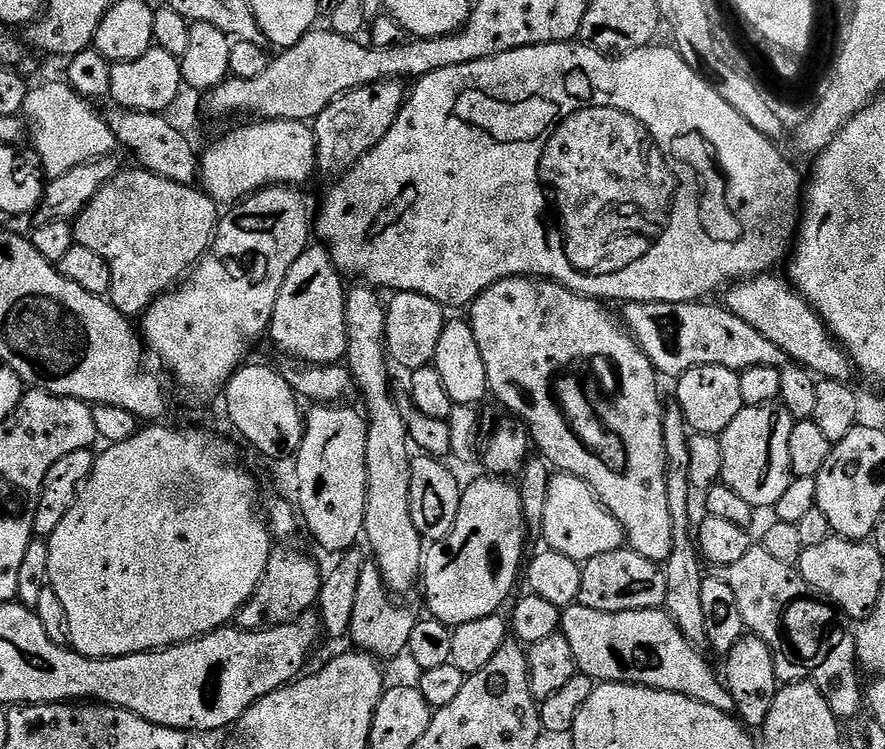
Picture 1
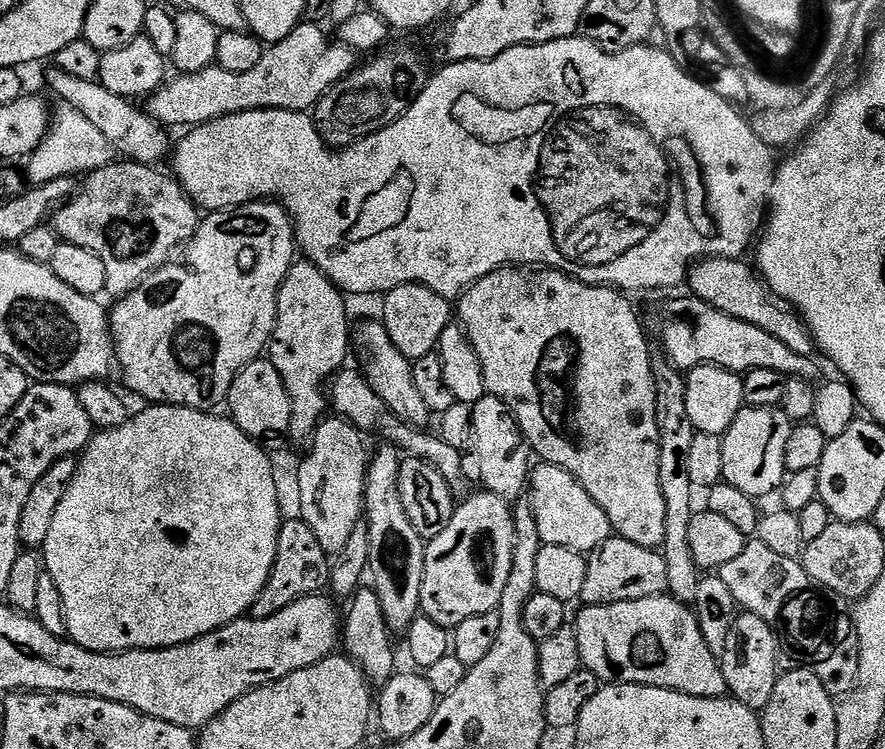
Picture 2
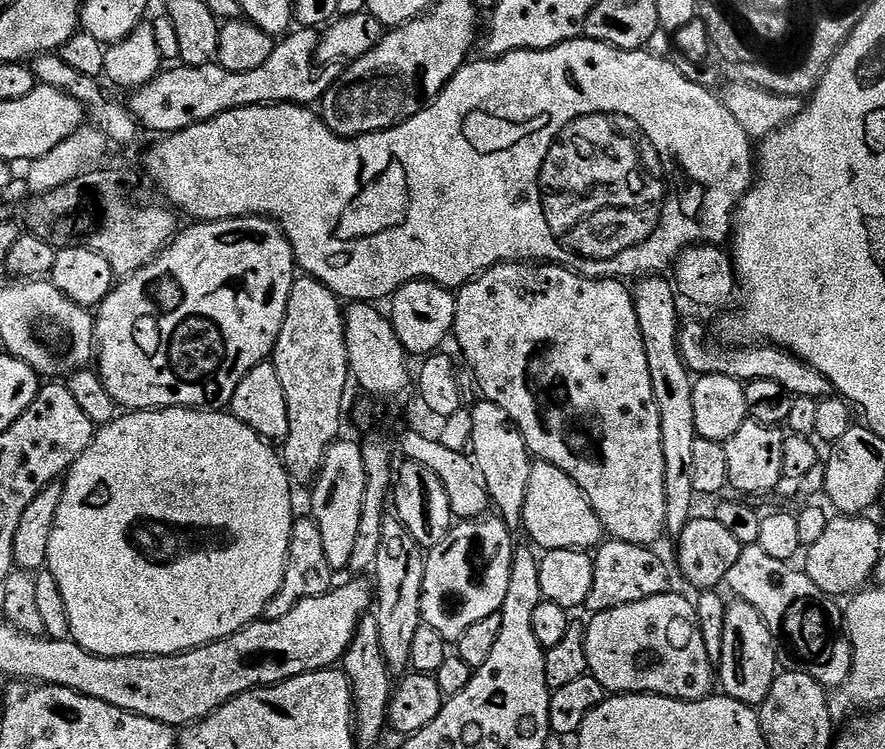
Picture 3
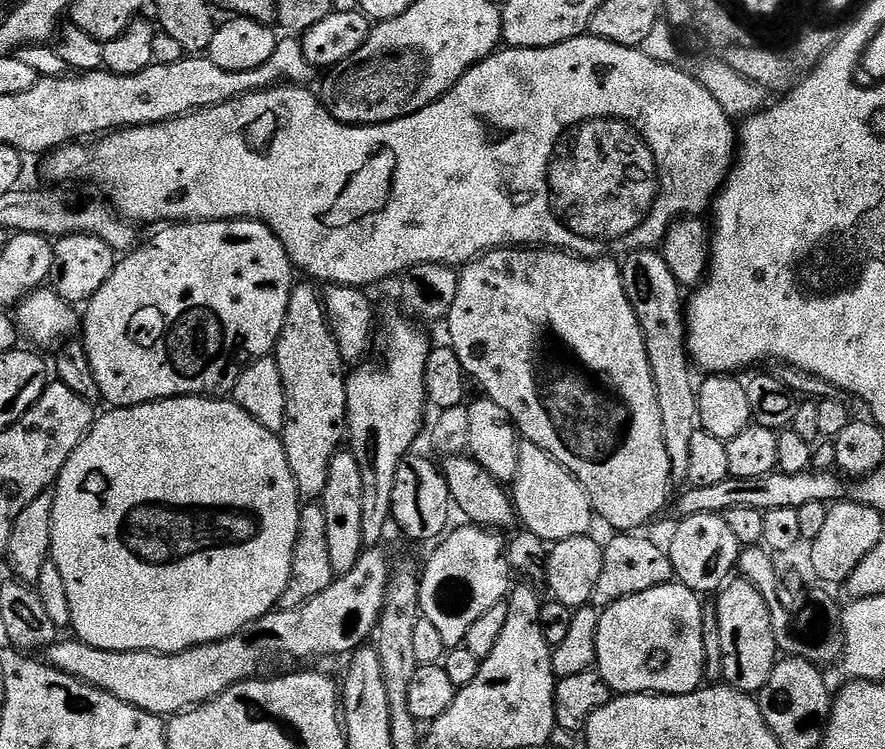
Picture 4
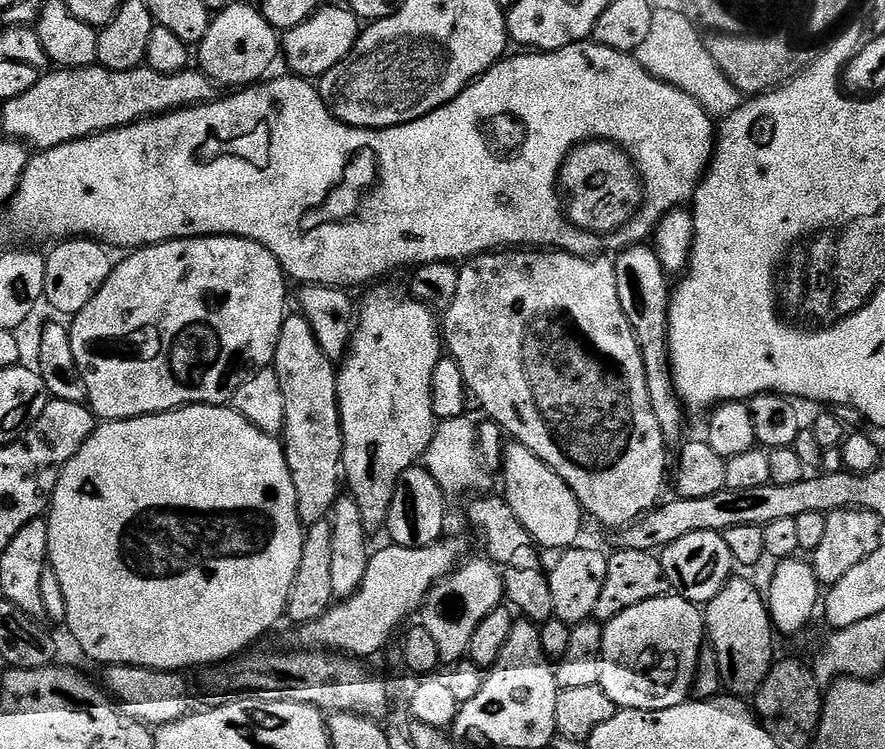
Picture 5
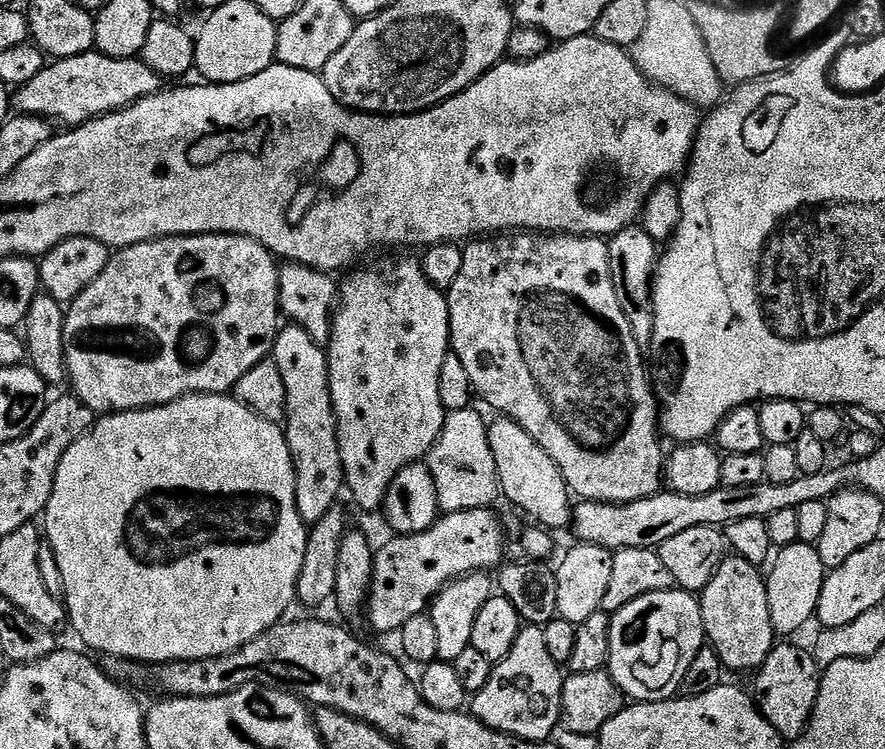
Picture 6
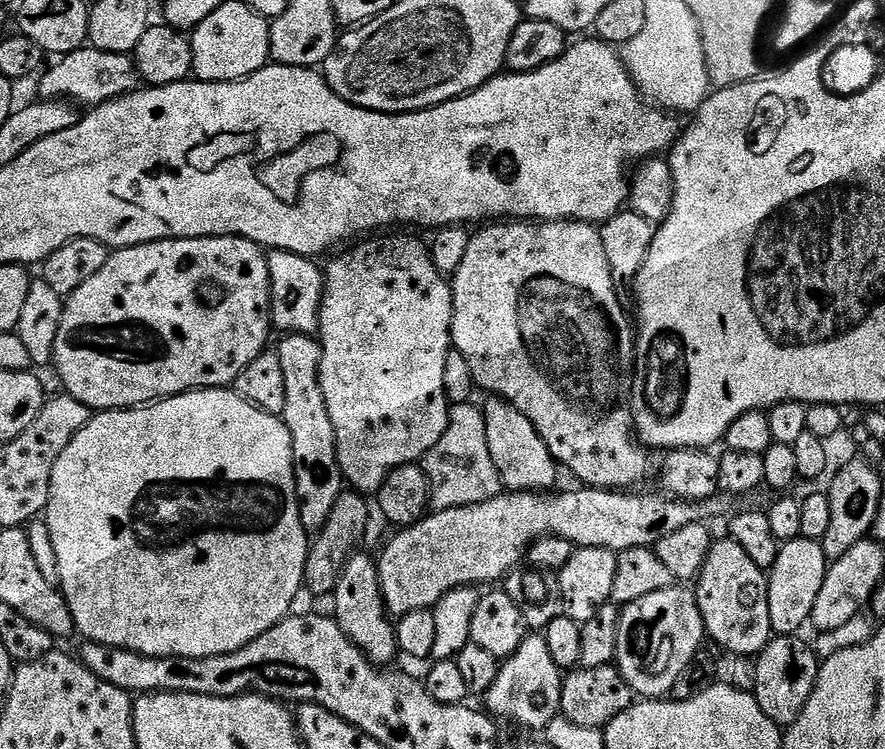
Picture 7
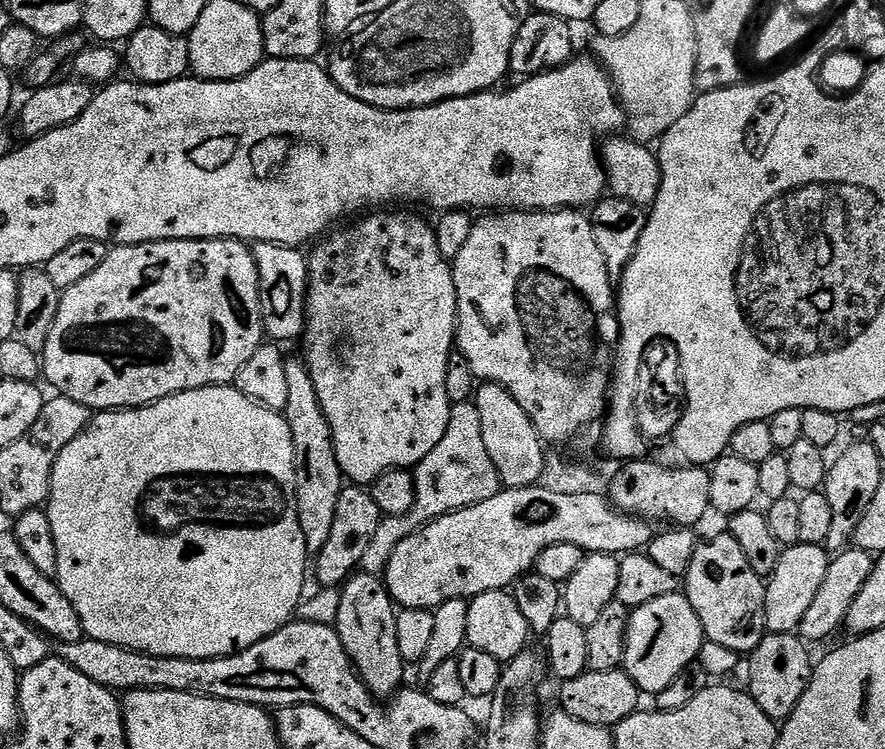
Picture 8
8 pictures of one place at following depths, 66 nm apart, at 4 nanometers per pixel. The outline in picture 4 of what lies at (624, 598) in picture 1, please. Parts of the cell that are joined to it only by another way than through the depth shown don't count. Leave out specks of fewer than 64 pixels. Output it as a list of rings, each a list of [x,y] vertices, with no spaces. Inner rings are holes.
[[[616,534],[609,544],[603,545],[602,574],[598,577],[598,586],[594,586],[591,607],[601,610],[609,608],[622,598],[654,590],[654,586],[662,586],[673,579],[672,563],[667,551],[640,535],[644,534]]]

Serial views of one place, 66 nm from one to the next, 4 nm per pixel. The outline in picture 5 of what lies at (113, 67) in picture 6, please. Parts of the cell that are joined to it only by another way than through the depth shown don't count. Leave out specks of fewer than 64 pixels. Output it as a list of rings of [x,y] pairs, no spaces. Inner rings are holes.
[[[99,66],[56,68],[41,75],[40,81],[30,86],[26,94],[3,101],[4,128],[9,132],[9,137],[23,141],[33,149],[43,150],[84,140],[97,132],[108,132],[111,128],[124,128],[137,120],[162,116],[177,108],[207,104],[217,96],[217,85],[199,70],[162,74],[147,66],[121,72]]]

